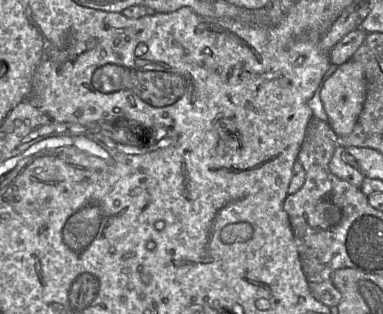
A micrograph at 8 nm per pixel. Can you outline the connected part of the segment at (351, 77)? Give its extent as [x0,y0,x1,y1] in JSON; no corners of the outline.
[320,60,367,137]

